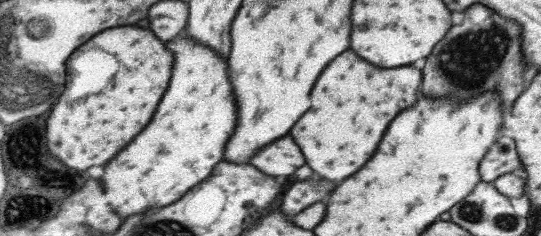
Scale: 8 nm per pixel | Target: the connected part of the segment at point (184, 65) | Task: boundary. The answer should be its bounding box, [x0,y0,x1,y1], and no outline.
[98,34,236,219]

